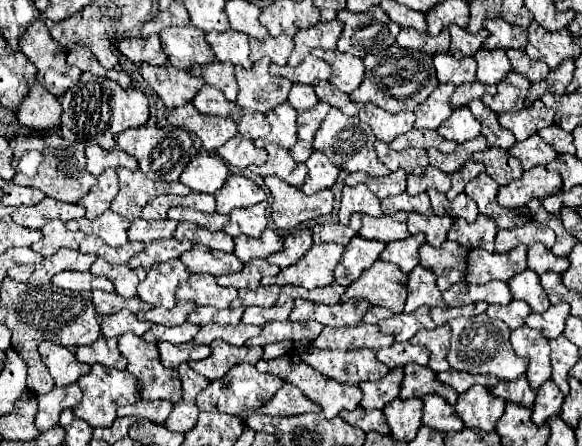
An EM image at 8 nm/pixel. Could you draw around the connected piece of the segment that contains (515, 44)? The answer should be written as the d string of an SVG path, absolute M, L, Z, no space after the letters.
M501 18L485 20L483 26L489 32L489 38L483 44L487 50L495 50L495 48L501 48L501 50L507 50L507 48L523 50L525 48L525 42L527 42L527 36L529 36L525 28L511 26L505 20L501 20Z

